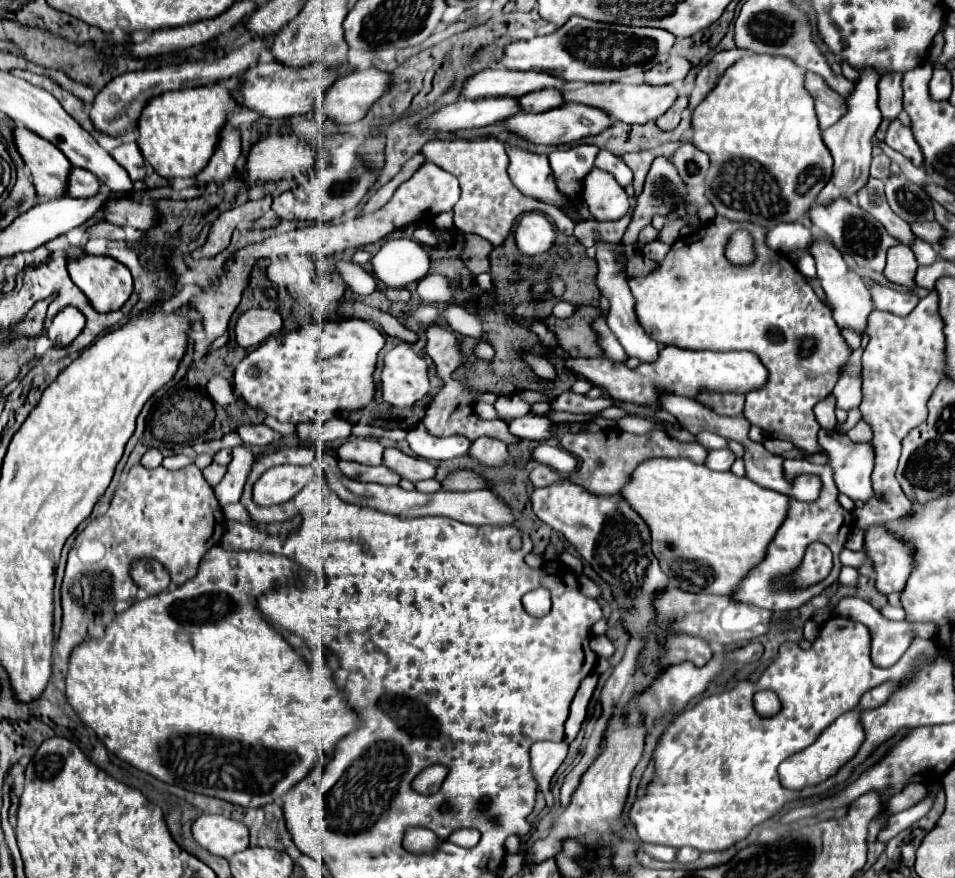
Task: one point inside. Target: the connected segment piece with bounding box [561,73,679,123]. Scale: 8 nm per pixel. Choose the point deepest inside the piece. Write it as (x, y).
(638, 103)

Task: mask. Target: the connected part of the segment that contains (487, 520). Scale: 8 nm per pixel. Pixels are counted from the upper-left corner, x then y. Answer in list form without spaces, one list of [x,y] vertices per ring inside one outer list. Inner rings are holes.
[[[319,451],[317,459],[315,459],[315,467],[321,469],[325,473],[325,479],[329,481],[331,489],[345,499],[347,503],[359,505],[359,507],[371,507],[391,513],[391,515],[399,515],[399,517],[423,517],[423,515],[443,515],[443,517],[451,517],[455,521],[461,523],[469,523],[469,525],[513,525],[515,517],[511,507],[499,499],[493,491],[469,491],[469,493],[447,493],[447,491],[437,491],[437,493],[419,493],[419,491],[405,491],[399,485],[379,485],[379,483],[363,483],[363,481],[353,481],[345,475],[341,475],[341,471],[337,469],[337,459],[329,453]]]

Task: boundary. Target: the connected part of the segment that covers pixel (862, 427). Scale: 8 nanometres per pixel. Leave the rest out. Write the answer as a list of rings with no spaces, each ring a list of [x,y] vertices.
[[[859,421],[853,429],[847,431],[847,435],[849,435],[851,441],[855,441],[855,443],[863,443],[863,441],[871,441],[873,431],[871,431],[871,427],[869,427],[865,421]]]

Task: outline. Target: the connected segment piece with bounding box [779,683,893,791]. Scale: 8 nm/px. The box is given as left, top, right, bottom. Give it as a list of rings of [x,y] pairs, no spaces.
[[[883,683],[883,685],[867,691],[859,701],[859,705],[853,711],[847,711],[845,715],[841,715],[835,723],[831,723],[825,729],[825,733],[819,735],[817,741],[811,747],[807,747],[805,751],[795,753],[789,759],[785,759],[779,765],[781,785],[787,787],[787,789],[793,789],[793,791],[801,791],[809,785],[819,785],[819,783],[827,781],[829,777],[833,777],[847,761],[851,761],[857,755],[861,743],[865,741],[865,733],[863,733],[863,727],[861,727],[861,711],[881,707],[881,702],[886,702],[891,693],[893,693],[893,683]]]

